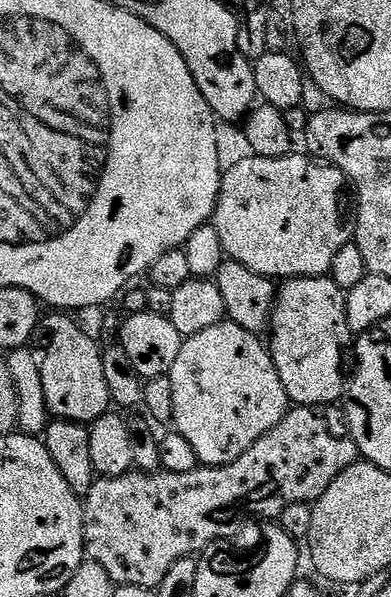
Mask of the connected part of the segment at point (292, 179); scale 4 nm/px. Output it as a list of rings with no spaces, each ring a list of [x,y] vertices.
[[[308,154],[297,155],[279,158],[246,155],[246,160],[239,161],[222,175],[221,193],[211,221],[215,230],[219,230],[228,259],[277,282],[300,276],[329,276],[335,254],[343,246],[354,243],[357,234],[357,205],[348,176]]]

